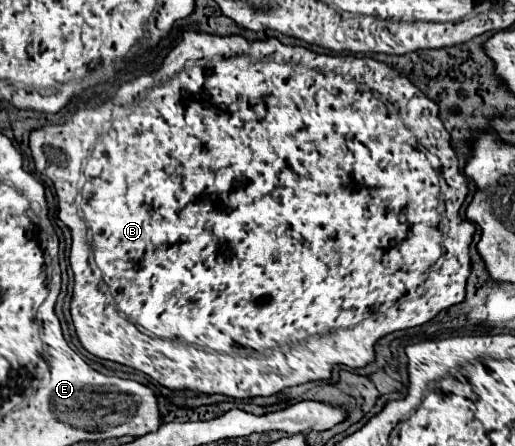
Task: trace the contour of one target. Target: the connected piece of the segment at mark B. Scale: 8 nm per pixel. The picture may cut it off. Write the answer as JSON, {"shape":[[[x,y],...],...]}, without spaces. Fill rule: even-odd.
{"shape":[[[186,31],[184,39],[166,55],[160,71],[140,75],[124,83],[112,99],[98,107],[80,107],[62,125],[47,124],[40,129],[32,129],[30,149],[36,169],[52,179],[58,197],[56,215],[72,233],[68,261],[74,271],[74,293],[70,301],[70,313],[82,347],[98,359],[142,371],[172,391],[226,395],[230,399],[254,399],[270,397],[288,387],[310,381],[328,381],[332,377],[334,365],[362,369],[372,363],[376,359],[374,347],[384,335],[398,329],[424,325],[432,321],[442,309],[464,301],[466,279],[470,275],[470,243],[474,225],[464,221],[458,211],[468,195],[468,177],[460,173],[458,155],[452,149],[450,133],[438,117],[438,105],[430,101],[402,73],[372,57],[314,53],[300,45],[282,45],[276,37],[248,41],[240,35],[220,37],[200,31]],[[426,153],[436,153],[444,165],[444,187],[440,187],[440,173],[432,167]],[[404,295],[412,295],[412,299],[400,301],[400,307],[384,307],[394,299],[402,299]],[[250,349],[258,351],[258,357],[246,355]]]}

